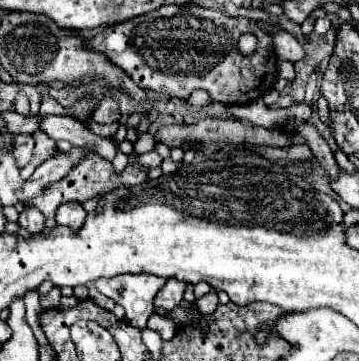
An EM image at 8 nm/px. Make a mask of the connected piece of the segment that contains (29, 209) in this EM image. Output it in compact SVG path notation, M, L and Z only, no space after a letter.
M26 205L24 211L20 213L18 225L24 227L24 229L28 229L32 235L34 235L34 233L42 233L42 229L44 229L44 215L42 215L42 211L38 211L36 207Z

